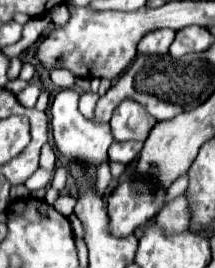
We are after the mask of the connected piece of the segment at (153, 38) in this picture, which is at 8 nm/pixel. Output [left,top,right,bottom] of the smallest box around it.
[137,30,175,54]

